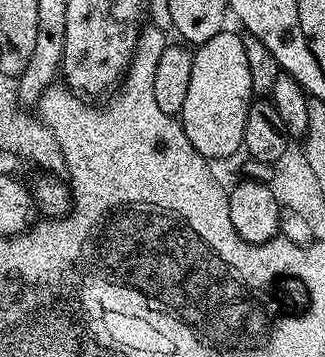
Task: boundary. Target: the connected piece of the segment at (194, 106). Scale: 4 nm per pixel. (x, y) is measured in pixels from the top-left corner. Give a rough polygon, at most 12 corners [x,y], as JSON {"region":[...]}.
{"region":[[245,37],[192,52],[178,117],[209,162],[243,149],[254,99]]}

